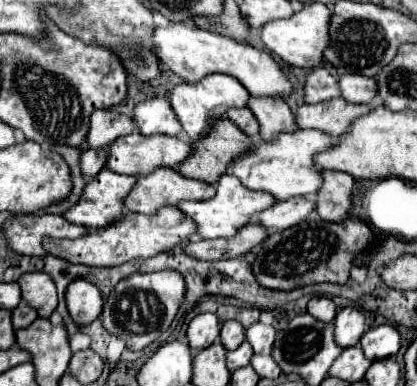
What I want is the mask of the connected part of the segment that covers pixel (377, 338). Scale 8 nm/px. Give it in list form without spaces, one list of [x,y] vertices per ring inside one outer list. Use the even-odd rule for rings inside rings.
[[[381,324],[377,328],[369,328],[359,344],[369,360],[389,358],[401,348],[401,334],[395,326]]]

